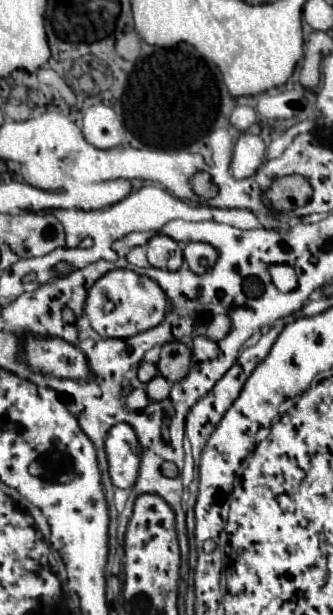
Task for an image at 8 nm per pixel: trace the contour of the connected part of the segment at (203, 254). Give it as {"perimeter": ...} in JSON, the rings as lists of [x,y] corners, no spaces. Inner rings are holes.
{"perimeter":[[[188,242],[184,246],[184,260],[194,274],[206,274],[216,264],[218,252],[206,242]]]}

